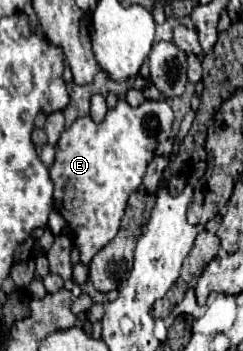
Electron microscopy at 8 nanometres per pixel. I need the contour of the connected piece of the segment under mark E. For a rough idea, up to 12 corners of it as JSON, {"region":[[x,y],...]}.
{"region":[[167,100],[77,118],[49,170],[81,264],[169,138]]}

